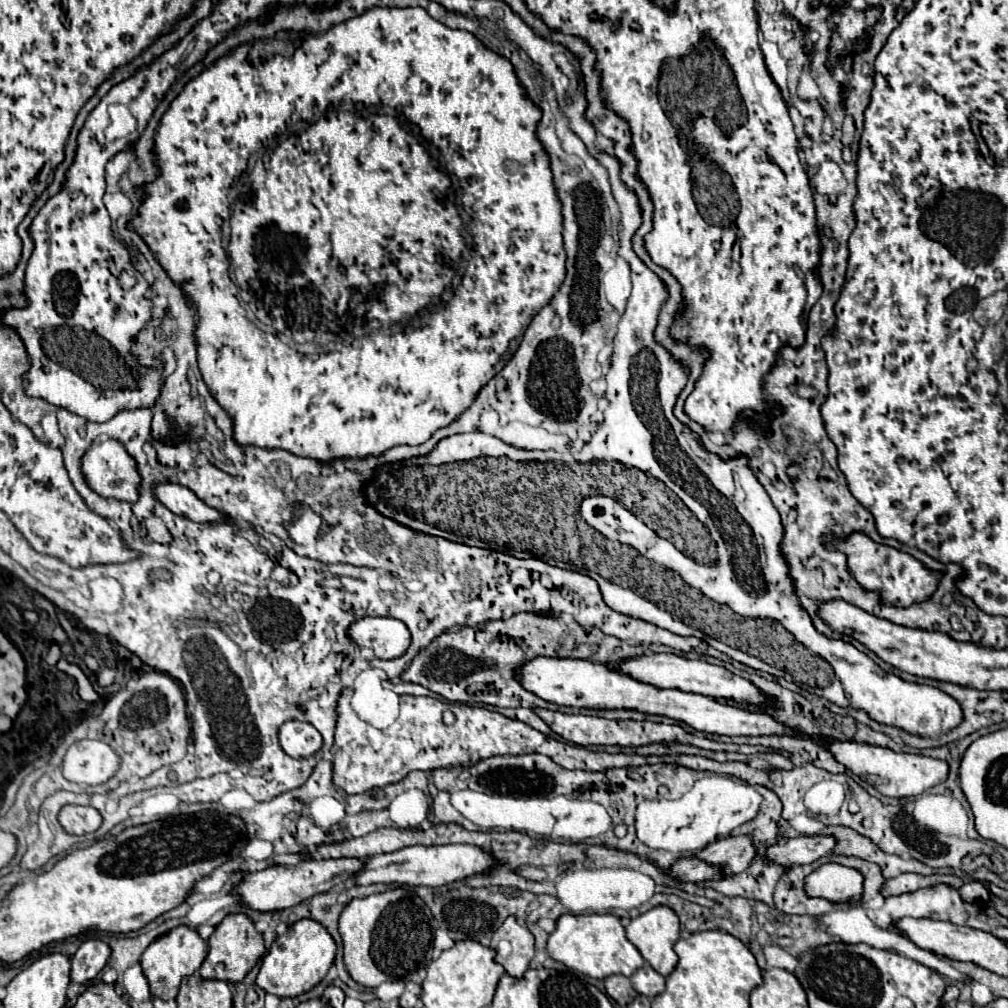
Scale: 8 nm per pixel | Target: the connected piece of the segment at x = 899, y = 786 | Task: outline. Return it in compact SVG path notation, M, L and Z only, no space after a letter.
M826 742L826 746L832 750L836 760L840 760L848 770L852 770L856 776L860 776L864 782L872 784L880 794L890 798L912 798L928 788L942 784L948 778L948 762L918 756L918 754L896 754L890 748L880 748L872 744L858 744L858 742Z

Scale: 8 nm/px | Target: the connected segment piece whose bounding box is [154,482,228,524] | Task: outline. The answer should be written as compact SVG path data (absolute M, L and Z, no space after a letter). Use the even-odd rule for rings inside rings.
M158 484L154 488L156 498L170 508L174 514L190 518L194 522L200 524L220 524L220 522L228 522L228 516L206 506L194 492L190 492L188 488L180 486L180 484Z

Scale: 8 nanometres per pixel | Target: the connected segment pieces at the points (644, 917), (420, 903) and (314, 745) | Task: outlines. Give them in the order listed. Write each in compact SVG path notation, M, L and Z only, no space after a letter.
M656 906L634 918L626 928L626 936L658 974L668 976L676 968L674 944L680 938L680 922L668 906Z
M406 888L352 900L340 914L340 936L344 944L346 970L358 984L368 988L376 988L382 982L408 978L428 964L428 956L432 952L430 920L430 908L418 894Z
M290 720L280 728L280 746L292 758L308 758L322 748L322 736L308 722Z

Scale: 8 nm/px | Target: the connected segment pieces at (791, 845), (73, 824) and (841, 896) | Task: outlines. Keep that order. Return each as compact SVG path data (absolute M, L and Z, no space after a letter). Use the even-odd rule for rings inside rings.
M796 836L786 844L772 844L766 848L766 862L776 862L778 866L790 868L798 864L812 864L814 860L826 856L834 848L832 836Z
M64 806L60 810L60 824L68 834L92 834L102 826L102 814L92 806Z
M826 862L804 878L804 892L810 898L824 898L832 904L850 904L864 894L864 876L860 870Z

